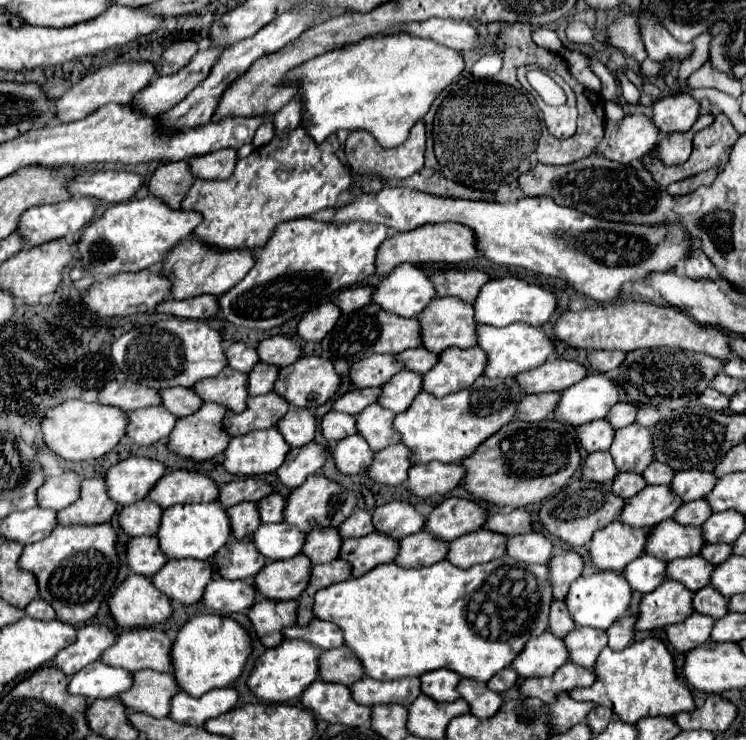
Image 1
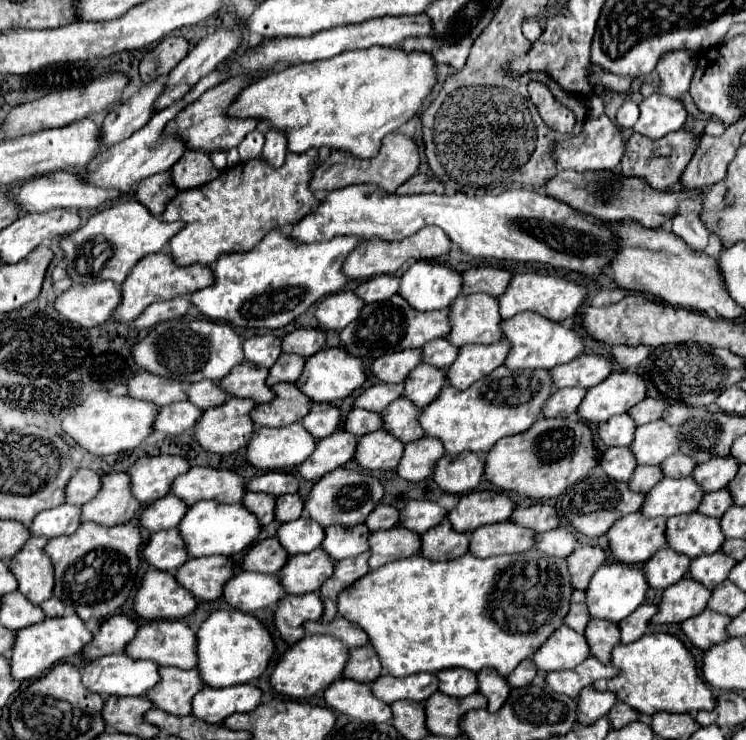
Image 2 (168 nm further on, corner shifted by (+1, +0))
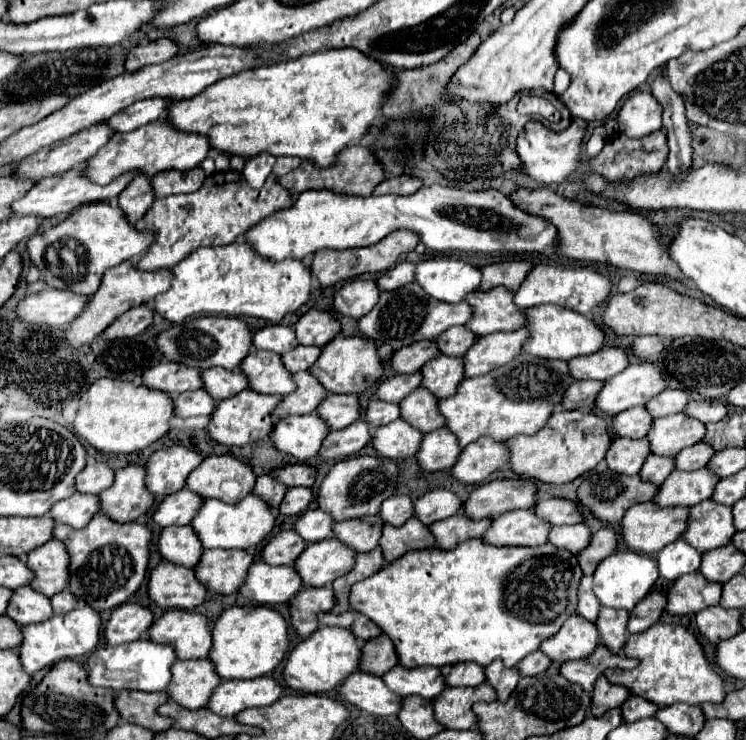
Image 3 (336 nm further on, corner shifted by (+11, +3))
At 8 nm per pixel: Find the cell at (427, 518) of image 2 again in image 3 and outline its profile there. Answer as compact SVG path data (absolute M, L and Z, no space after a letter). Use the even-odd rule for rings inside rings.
M431 490L419 500L415 500L415 518L423 524L433 524L437 520L449 518L461 510L461 500L449 490Z

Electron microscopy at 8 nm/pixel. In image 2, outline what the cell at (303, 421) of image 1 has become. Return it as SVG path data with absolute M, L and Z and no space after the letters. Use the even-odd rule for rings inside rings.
M313 403L311 413L303 419L303 425L307 427L307 431L317 439L323 439L335 433L341 427L341 423L343 423L341 411L333 403Z

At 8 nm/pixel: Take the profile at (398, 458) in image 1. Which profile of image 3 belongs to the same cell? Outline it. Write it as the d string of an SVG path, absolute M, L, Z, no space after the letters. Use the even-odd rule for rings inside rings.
M439 428L423 436L415 460L423 472L437 472L453 466L459 452L461 446L453 440L453 434L447 428Z

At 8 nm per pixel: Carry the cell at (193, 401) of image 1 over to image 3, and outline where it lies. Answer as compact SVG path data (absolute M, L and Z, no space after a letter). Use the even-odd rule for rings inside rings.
M209 368L201 372L203 390L219 404L221 400L235 396L237 392L247 388L245 374L237 370L223 370L223 368Z

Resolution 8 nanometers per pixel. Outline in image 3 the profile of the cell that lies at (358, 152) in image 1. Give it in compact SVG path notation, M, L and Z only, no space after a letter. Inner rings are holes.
M349 146L349 148L345 148L345 152L341 152L341 156L337 158L337 162L333 166L317 168L317 166L313 166L311 160L303 160L303 164L299 168L281 176L279 184L293 194L303 192L303 190L327 188L327 190L333 190L339 194L369 196L369 194L373 194L375 186L381 184L383 180L385 180L385 168L383 168L383 164L377 162L375 152L371 152L371 148L367 148L367 146Z

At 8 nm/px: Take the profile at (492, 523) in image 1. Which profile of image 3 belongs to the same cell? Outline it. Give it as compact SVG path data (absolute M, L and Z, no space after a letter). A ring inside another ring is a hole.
M561 498L539 500L533 506L533 512L537 516L541 516L545 522L549 522L551 526L557 526L557 524L577 524L577 522L581 522L581 512L579 512L577 504L573 504L569 500L561 500Z

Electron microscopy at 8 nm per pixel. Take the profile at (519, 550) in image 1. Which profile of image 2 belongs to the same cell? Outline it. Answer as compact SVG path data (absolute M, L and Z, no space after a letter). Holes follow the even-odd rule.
M563 527L547 531L543 533L543 537L537 535L537 543L535 543L537 549L553 557L569 557L571 551L575 551L575 545L577 545L575 535Z

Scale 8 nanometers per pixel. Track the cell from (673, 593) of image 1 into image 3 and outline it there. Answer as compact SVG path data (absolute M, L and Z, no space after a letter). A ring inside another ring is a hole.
M699 572L685 574L673 582L667 590L667 606L665 612L673 616L697 614L699 610L717 604L721 598L721 586L705 580Z

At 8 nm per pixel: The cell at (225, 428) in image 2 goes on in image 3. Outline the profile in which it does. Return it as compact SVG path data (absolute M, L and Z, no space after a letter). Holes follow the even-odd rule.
M243 390L233 398L221 400L215 406L211 420L207 424L207 434L211 440L225 446L245 446L247 442L253 440L255 432L257 432L257 440L261 440L271 432L271 426L273 426L271 412L279 402L281 402L281 396L267 396L267 394L257 394L253 390Z

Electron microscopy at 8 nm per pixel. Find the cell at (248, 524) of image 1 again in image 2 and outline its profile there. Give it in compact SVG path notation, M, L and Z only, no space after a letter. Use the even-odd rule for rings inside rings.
M249 491L243 497L243 505L253 511L253 515L261 521L261 525L269 525L275 519L275 497L267 493L253 493Z

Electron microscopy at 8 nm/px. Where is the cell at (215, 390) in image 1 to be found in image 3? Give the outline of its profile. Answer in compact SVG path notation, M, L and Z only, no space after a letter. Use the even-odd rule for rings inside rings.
M249 352L239 370L247 376L249 390L253 392L285 396L295 390L291 374L283 368L281 356L277 356L275 352Z

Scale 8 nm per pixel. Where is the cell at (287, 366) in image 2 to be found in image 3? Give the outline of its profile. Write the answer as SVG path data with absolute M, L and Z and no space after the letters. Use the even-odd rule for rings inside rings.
M297 346L293 350L289 350L287 354L281 356L283 366L287 368L287 372L299 372L299 370L307 370L315 360L317 354L321 352L321 348L311 348L311 346Z

